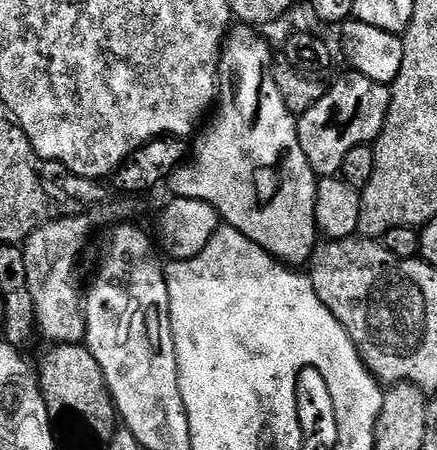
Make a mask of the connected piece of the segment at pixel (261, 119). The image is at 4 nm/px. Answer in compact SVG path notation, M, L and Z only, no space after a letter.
M235 28L228 33L223 46L225 114L218 116L217 126L225 130L225 134L198 133L197 143L191 146L191 161L178 166L169 175L167 186L174 190L173 194L178 198L205 201L213 206L224 225L234 226L239 233L247 236L260 250L265 250L277 261L305 264L312 259L319 242L317 222L313 219L319 178L309 167L307 156L301 150L294 115L289 113L286 106L272 102L261 103L261 94L257 94L257 82L261 82L261 77L267 74L265 65L269 58L265 53L269 50L268 44L256 38L252 29L237 29L241 30Z

